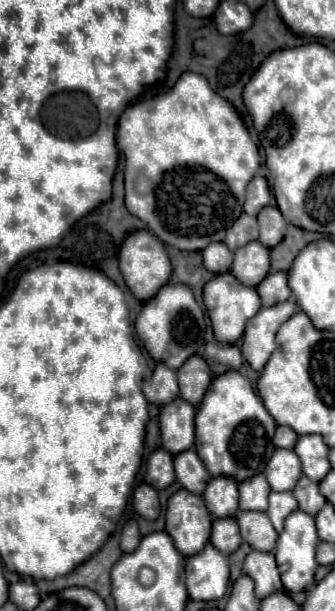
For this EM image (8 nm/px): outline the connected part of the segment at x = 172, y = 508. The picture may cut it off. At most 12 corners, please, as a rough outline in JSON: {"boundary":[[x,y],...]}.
{"boundary":[[169,497],[165,531],[191,557],[211,535],[203,497]]}

